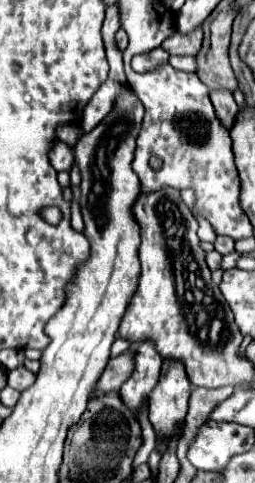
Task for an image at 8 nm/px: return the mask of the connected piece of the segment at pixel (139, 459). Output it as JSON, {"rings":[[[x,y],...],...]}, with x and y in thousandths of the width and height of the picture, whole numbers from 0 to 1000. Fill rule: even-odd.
{"rings":[[[565,830],[557,847],[549,847],[549,855],[541,855],[541,872],[549,872],[549,880],[557,880],[557,909],[565,909],[565,917],[557,917],[557,925],[549,925],[549,934],[541,934],[533,950],[525,950],[525,967],[541,967],[549,959],[580,954],[580,938],[588,938],[588,934],[604,930],[604,921],[612,921],[612,896],[596,892],[596,876],[588,876],[588,867],[580,867],[580,834],[573,834],[573,830]]]}

